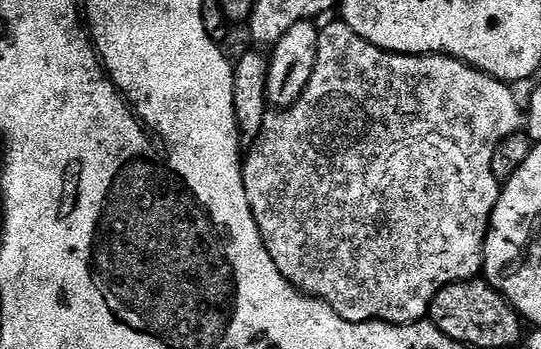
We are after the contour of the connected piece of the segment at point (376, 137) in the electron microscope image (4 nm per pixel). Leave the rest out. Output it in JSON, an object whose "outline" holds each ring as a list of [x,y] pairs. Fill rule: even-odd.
{"outline":[[[342,20],[331,22],[327,27],[324,25],[320,29],[317,40],[317,64],[313,68],[313,76],[309,80],[305,92],[292,106],[276,109],[265,116],[265,124],[261,124],[261,132],[254,144],[246,151],[243,163],[243,183],[245,192],[249,196],[251,211],[257,220],[265,248],[269,252],[269,256],[273,256],[273,264],[277,264],[281,276],[285,276],[285,280],[292,282],[303,294],[308,294],[311,298],[320,298],[322,302],[329,304],[333,308],[333,312],[337,312],[337,316],[341,316],[347,322],[387,322],[390,326],[409,326],[413,322],[424,321],[430,315],[433,300],[437,296],[437,292],[441,292],[441,288],[454,282],[469,282],[478,279],[483,269],[483,245],[492,229],[491,217],[494,216],[495,210],[497,214],[501,193],[501,183],[493,176],[493,152],[497,152],[497,148],[506,138],[520,133],[525,122],[521,102],[519,106],[519,102],[511,90],[514,89],[508,83],[499,82],[493,76],[482,74],[479,70],[466,66],[464,62],[458,62],[456,58],[448,58],[445,54],[394,54],[369,44],[364,38],[357,36],[357,32],[353,32],[353,28],[349,28]]]}

